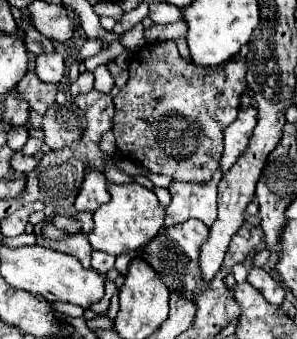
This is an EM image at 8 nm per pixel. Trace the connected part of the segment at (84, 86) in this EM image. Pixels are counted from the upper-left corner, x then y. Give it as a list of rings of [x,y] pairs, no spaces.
[[[89,70],[83,72],[83,74],[77,78],[77,82],[73,82],[73,84],[69,86],[71,96],[75,96],[75,94],[79,94],[79,92],[89,92],[89,90],[93,90],[93,82],[95,82],[93,74],[91,74]]]

